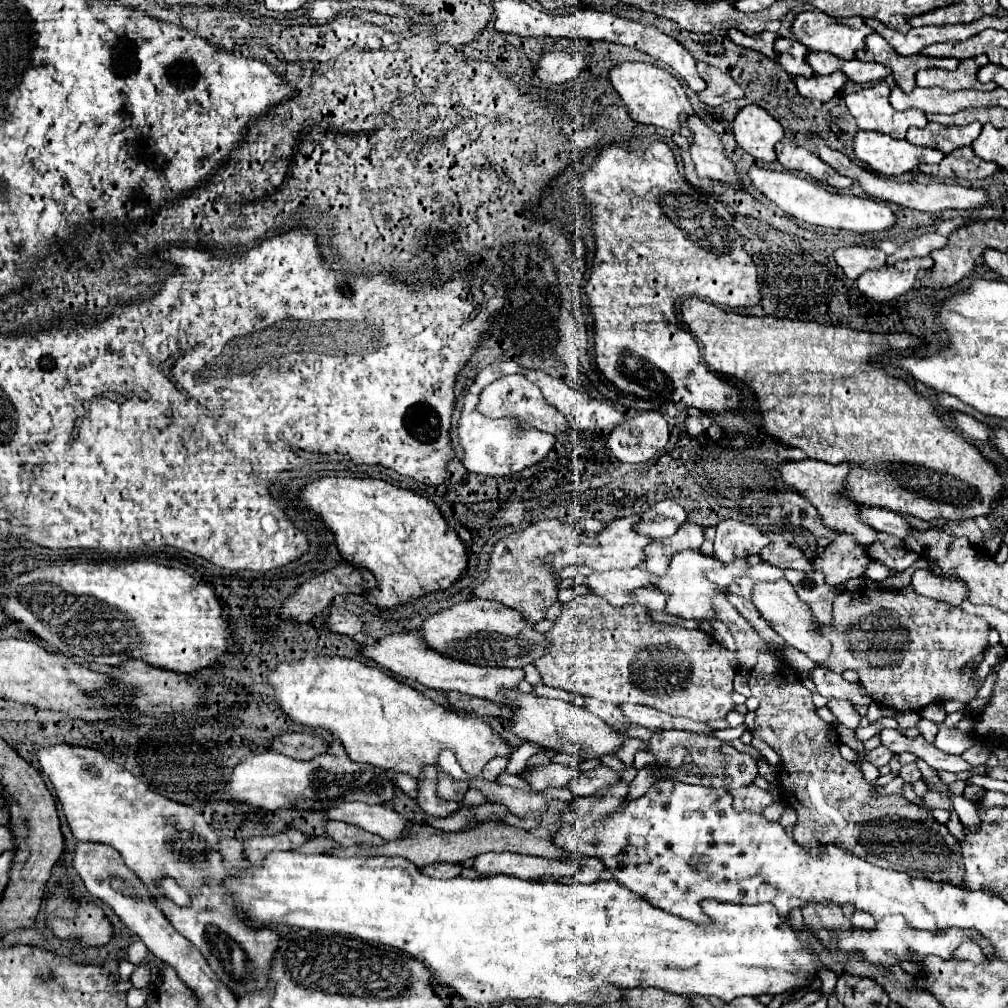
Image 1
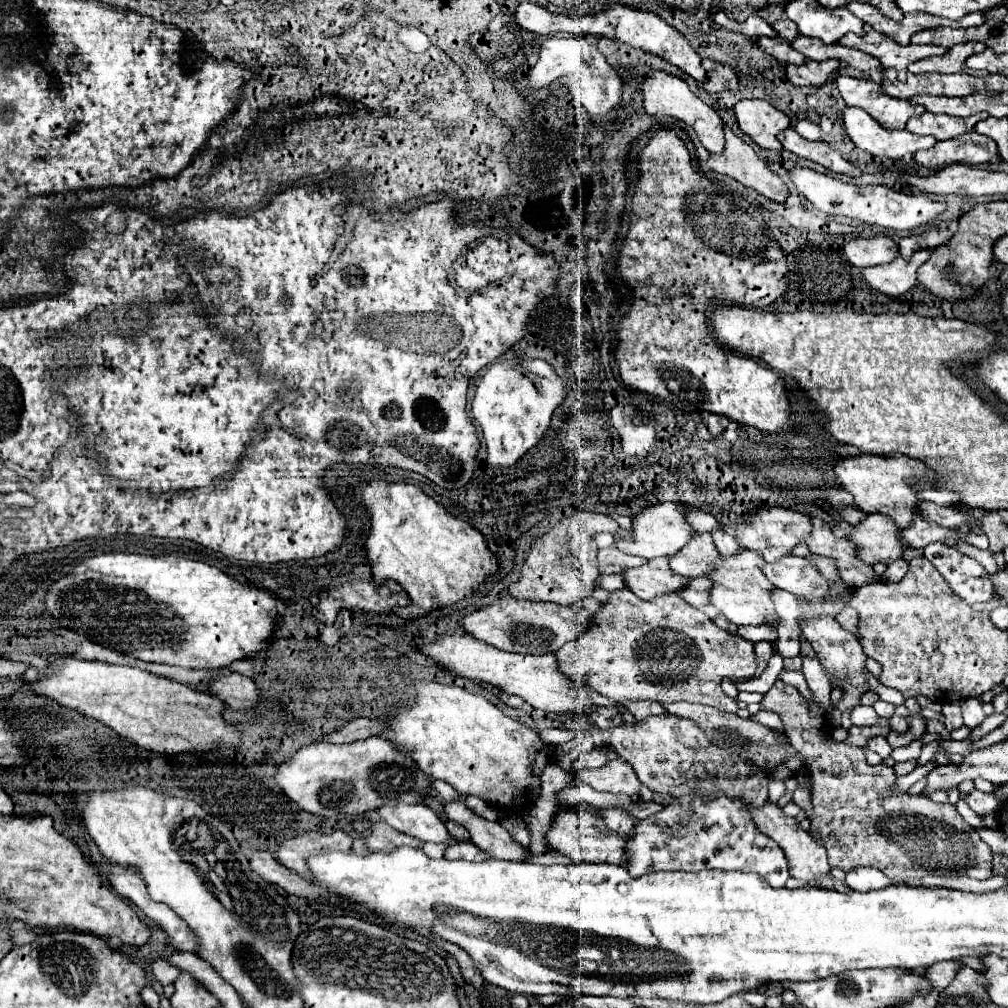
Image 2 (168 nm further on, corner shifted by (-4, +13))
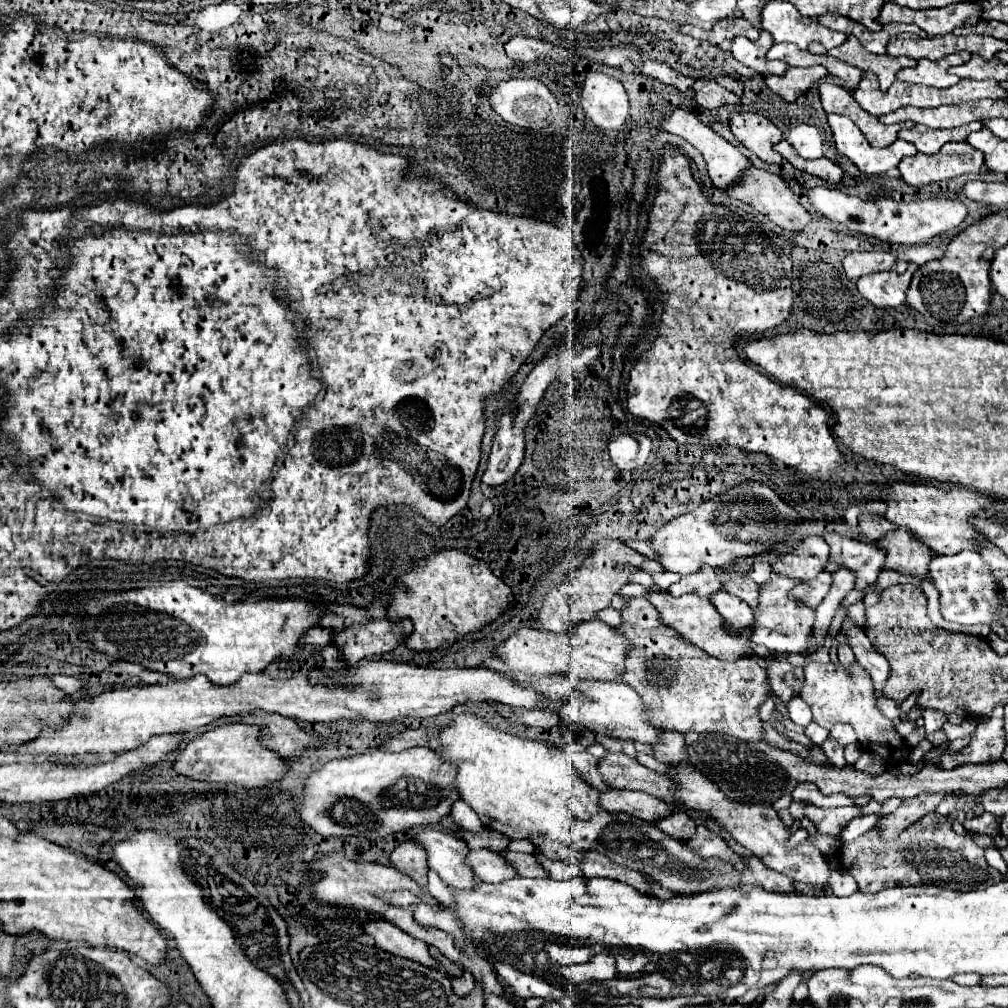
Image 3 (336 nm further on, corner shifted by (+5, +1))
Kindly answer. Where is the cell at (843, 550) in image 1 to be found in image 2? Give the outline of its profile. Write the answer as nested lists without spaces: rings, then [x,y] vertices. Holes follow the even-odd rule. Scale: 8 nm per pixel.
[[[871,513],[859,525],[853,527],[847,539],[857,547],[857,557],[861,561],[869,565],[873,563],[889,565],[903,553],[903,545],[899,543],[897,535],[899,529],[889,517],[881,513]]]

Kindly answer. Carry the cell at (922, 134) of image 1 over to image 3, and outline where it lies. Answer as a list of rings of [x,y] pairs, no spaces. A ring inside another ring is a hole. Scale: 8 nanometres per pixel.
[[[974,121],[974,123],[968,123],[968,125],[956,127],[956,129],[930,129],[926,125],[914,125],[910,129],[902,129],[898,137],[904,139],[904,141],[914,143],[920,153],[932,155],[944,143],[948,143],[948,141],[966,141],[966,137],[972,131],[980,131],[980,129],[982,129],[982,123],[980,121]]]

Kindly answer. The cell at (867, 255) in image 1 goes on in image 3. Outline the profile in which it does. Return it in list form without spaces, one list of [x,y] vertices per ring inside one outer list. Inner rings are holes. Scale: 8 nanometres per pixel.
[[[870,251],[870,253],[848,253],[844,257],[846,277],[856,281],[862,275],[890,271],[896,263],[896,255],[890,251]]]

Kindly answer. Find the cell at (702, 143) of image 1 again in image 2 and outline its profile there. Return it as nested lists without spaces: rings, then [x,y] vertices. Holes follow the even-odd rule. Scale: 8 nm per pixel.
[[[723,125],[723,131],[725,149],[721,155],[709,155],[707,165],[717,173],[733,177],[745,187],[759,191],[761,195],[783,203],[789,195],[785,183],[767,169],[765,159],[759,159],[751,145],[743,143],[727,125]]]

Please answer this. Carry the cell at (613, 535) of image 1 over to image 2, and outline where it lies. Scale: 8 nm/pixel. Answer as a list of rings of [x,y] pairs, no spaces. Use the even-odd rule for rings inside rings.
[[[655,503],[645,509],[641,509],[637,515],[631,515],[633,531],[631,531],[631,541],[625,541],[623,537],[615,541],[617,549],[627,553],[627,555],[639,555],[645,559],[653,557],[669,557],[677,553],[681,547],[687,545],[687,541],[695,535],[695,531],[683,521],[681,517],[681,505],[679,503]]]

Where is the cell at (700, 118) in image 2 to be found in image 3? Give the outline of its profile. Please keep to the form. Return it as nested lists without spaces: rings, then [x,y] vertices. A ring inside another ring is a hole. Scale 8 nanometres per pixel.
[[[674,109],[660,125],[660,129],[668,131],[668,133],[674,133],[682,139],[686,139],[690,145],[694,145],[706,159],[708,163],[708,173],[710,173],[710,179],[714,183],[714,187],[718,187],[720,191],[728,191],[730,187],[738,185],[742,181],[742,173],[748,171],[752,167],[752,161],[740,153],[736,147],[732,147],[724,137],[720,137],[718,133],[714,133],[708,125],[700,123],[690,111],[684,111],[684,109]]]

